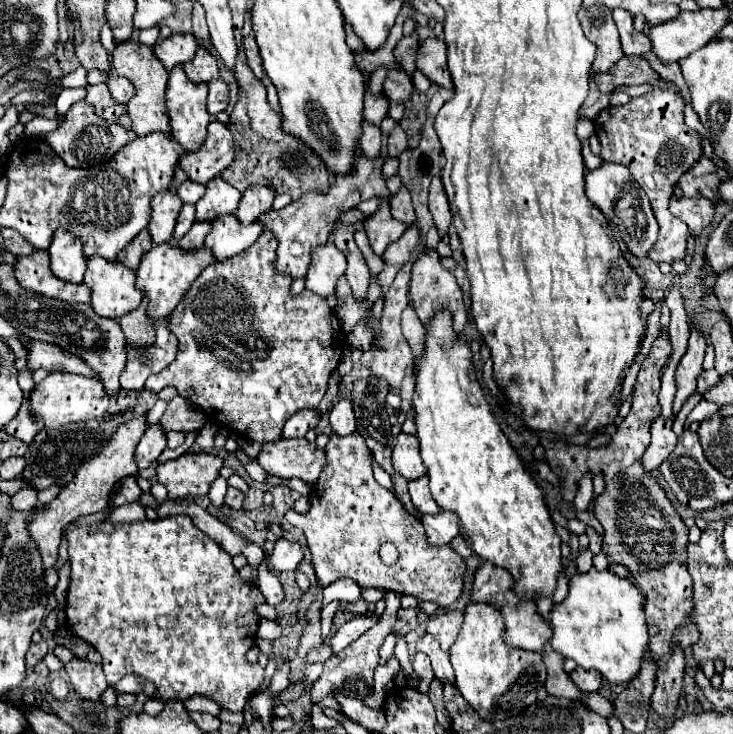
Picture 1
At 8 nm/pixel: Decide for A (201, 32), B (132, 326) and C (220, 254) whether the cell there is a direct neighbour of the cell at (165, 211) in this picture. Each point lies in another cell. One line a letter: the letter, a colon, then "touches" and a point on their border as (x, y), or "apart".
A: apart
B: apart
C: apart

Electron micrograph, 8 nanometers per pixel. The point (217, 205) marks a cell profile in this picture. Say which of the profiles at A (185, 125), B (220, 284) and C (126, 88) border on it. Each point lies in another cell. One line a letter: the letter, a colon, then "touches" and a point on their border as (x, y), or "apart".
A: apart
B: apart
C: apart

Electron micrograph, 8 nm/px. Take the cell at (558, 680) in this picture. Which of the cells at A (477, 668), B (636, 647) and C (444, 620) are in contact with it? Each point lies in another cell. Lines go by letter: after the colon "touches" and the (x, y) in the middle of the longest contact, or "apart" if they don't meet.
A: touches (545, 669)
B: touches (556, 651)
C: apart

